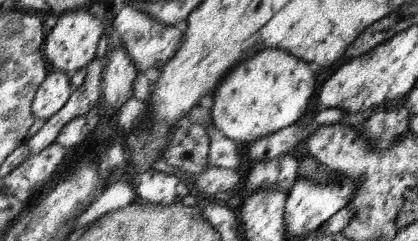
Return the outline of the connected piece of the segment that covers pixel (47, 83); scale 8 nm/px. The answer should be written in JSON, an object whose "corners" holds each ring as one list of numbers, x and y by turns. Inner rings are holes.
{"corners":[[53,70,43,81,44,88,40,88,40,96,36,96,36,104,32,104,32,112,36,118,48,120,67,104,73,89,71,80,62,71]]}

